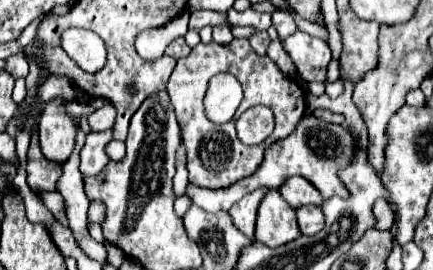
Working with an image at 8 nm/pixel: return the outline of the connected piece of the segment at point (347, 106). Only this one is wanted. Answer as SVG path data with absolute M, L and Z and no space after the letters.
M340 77L340 79L342 79L342 83L344 83L344 91L342 91L340 97L328 99L328 97L316 97L316 95L308 93L308 95L306 95L306 105L308 105L310 111L314 111L314 109L320 107L320 109L330 109L330 111L334 111L334 113L342 113L342 115L346 117L348 125L360 135L360 145L364 147L367 161L370 165L368 159L368 141L366 141L366 125L364 125L364 121L362 121L362 117L360 117L360 113L358 113L358 107L356 107L354 101L352 101L354 81L350 81L350 79L346 79L346 77Z

